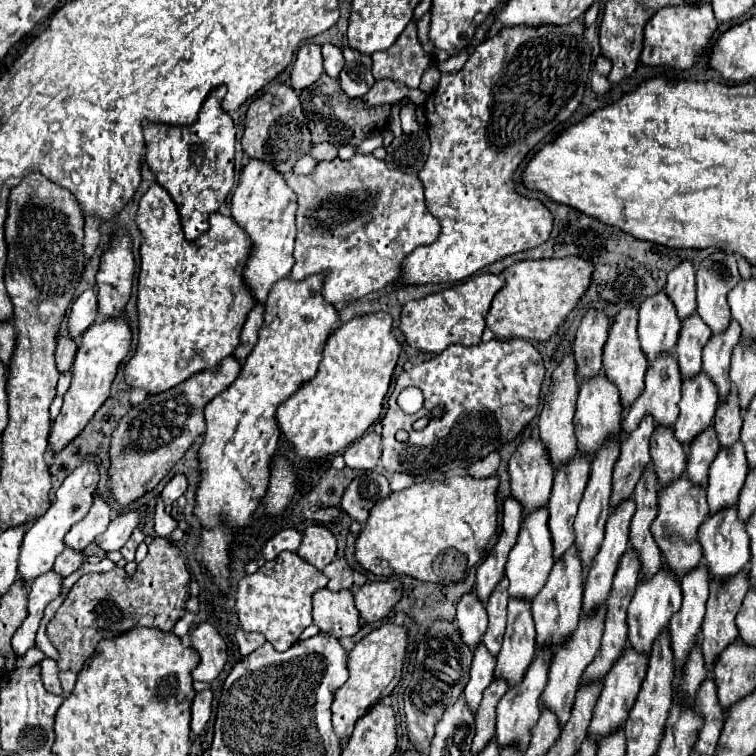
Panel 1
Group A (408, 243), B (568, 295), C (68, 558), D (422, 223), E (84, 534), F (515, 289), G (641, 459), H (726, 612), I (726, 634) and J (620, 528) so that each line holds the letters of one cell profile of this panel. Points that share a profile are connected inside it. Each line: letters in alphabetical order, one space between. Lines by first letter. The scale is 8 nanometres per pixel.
A D
B F
C
E
G
H I
J

